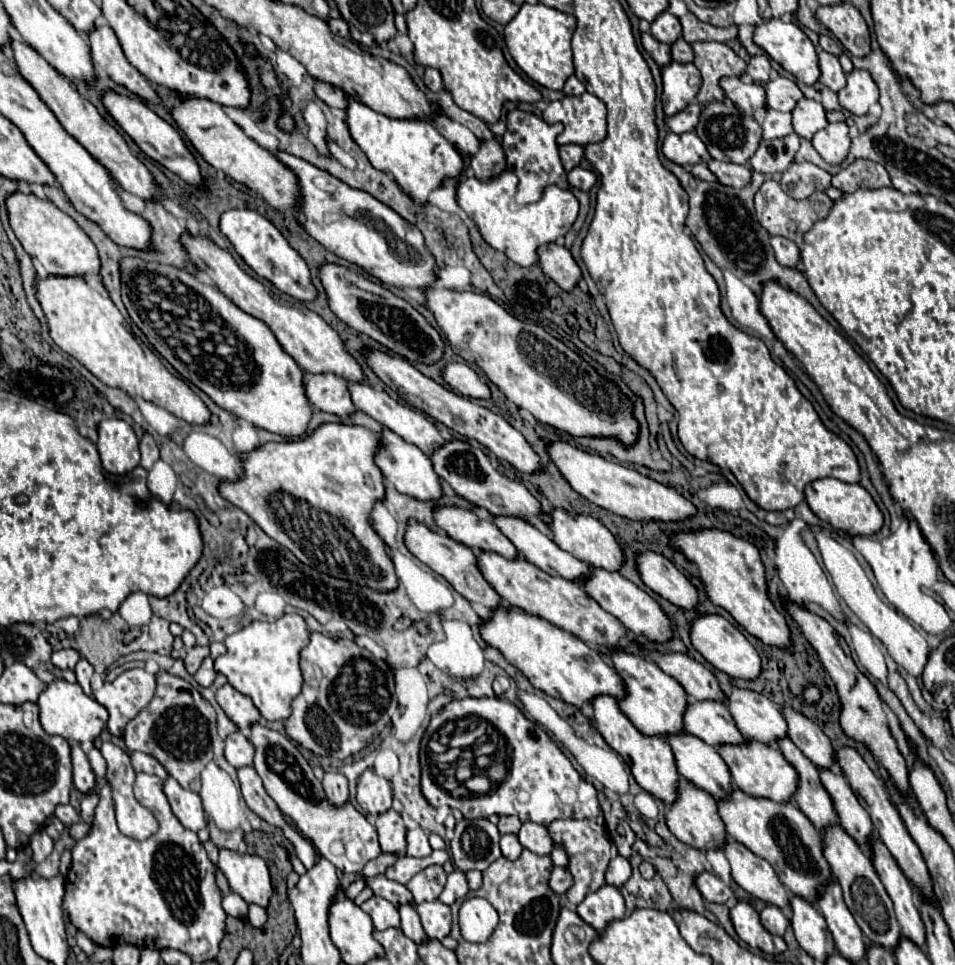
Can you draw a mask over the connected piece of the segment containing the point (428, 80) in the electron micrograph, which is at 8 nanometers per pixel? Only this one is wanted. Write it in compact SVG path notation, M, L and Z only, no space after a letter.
M425 69L425 77L423 77L425 85L431 91L441 91L443 89L443 81L441 81L441 73L437 69Z

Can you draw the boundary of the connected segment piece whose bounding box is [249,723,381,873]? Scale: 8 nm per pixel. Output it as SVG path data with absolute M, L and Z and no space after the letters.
M255 723L249 741L255 745L255 771L259 773L267 793L275 799L279 809L295 821L299 831L313 841L327 861L345 873L361 873L367 861L381 855L375 827L351 803L339 807L325 799L321 781L313 775L311 765L289 737Z

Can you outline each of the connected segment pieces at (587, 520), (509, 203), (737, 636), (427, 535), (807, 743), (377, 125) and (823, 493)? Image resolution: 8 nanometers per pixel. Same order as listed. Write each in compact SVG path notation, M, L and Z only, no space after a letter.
M555 509L549 515L549 531L553 533L553 541L567 553L571 553L573 557L577 557L579 561L589 563L595 569L605 569L605 571L619 571L625 563L625 551L621 549L621 545L615 541L613 533L595 517L587 517L587 515L571 515L563 509Z
M505 169L501 175L491 177L489 181L481 181L477 177L469 177L457 185L457 203L467 213L469 219L479 227L483 239L497 251L503 251L511 261L521 267L531 267L537 261L537 247L557 237L563 237L579 213L579 201L567 189L559 189L557 185L547 185L537 203L515 205L513 197L517 191L517 177L511 169Z
M703 615L699 619L695 619L693 627L691 627L691 641L693 647L719 671L737 677L737 679L757 679L761 673L761 659L755 651L755 647L745 639L745 635L727 619L723 619L721 615Z
M409 521L407 525L407 533L405 533L405 545L407 549L419 559L423 561L425 565L429 565L435 573L439 573L441 577L445 577L453 589L457 593L461 593L467 601L471 603L481 603L489 609L497 609L503 599L501 595L485 581L481 569L479 569L479 559L477 559L477 553L457 541L453 541L447 533L439 533L439 531L431 531L427 525L419 523L419 521Z
M785 709L785 719L789 725L789 739L803 751L803 755L813 761L817 769L835 769L839 767L835 749L829 737L805 715L799 715L793 709Z
M345 95L349 101L345 113L347 113L347 125L351 131L353 141L361 147L361 151L367 155L371 165L375 169L381 169L383 173L393 175L397 185L417 203L425 205L429 191L437 189L441 185L441 179L455 177L463 169L463 159L459 151L425 119L391 119L383 113L373 111L365 103L357 101L351 95Z
M817 479L811 485L807 485L805 499L807 499L811 511L819 519L831 523L835 529L845 531L851 537L873 535L883 527L881 509L877 507L877 503L869 495L869 491L865 487L861 487L859 483L843 483L839 479Z

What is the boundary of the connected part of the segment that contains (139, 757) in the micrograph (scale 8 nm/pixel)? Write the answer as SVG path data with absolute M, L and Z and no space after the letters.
M141 751L131 753L131 763L133 763L133 769L135 769L135 771L153 773L153 775L157 775L157 777L163 779L163 781L169 777L167 771L161 767L161 763L159 763L157 759L153 759L151 755L147 755L147 753L141 753Z

